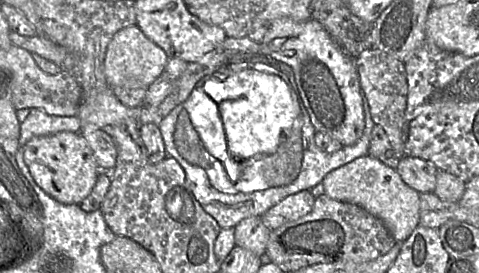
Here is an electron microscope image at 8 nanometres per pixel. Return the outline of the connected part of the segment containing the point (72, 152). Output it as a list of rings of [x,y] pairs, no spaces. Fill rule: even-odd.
[[[63,131],[36,136],[21,147],[36,184],[62,204],[80,204],[91,193],[101,172],[92,149],[80,133]]]

